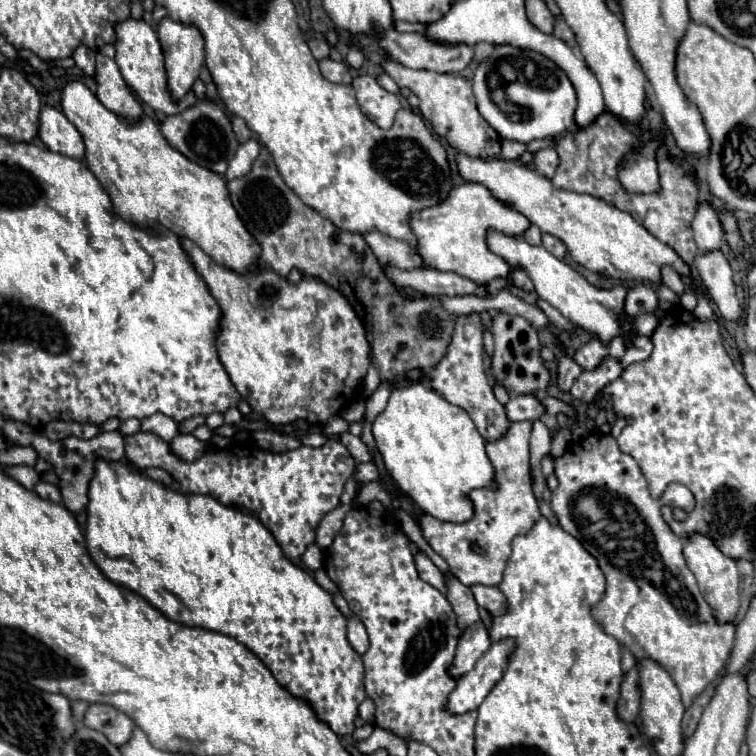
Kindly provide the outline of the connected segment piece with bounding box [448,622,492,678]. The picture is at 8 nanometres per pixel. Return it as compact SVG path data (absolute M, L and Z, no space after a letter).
M482 622L472 624L458 640L454 660L448 668L448 676L456 678L456 676L470 672L474 668L474 664L478 662L478 658L490 648L490 644L492 642L490 642L486 626Z

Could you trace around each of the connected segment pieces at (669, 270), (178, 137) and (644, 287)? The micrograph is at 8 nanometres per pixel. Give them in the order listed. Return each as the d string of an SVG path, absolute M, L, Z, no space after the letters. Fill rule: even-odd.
M664 266L660 270L660 274L662 274L662 284L664 286L668 286L670 290L674 290L678 296L684 294L684 282L680 280L680 276L676 274L676 270L672 266Z
M198 100L194 106L168 116L160 130L164 132L164 138L178 150L182 152L188 160L198 162L200 166L224 176L228 162L232 160L232 156L236 154L238 148L238 140L232 132L232 124L228 120L228 116L224 114L222 108L218 108L214 102L210 100Z
M638 284L626 296L624 314L626 314L626 318L634 318L640 312L654 312L656 304L658 304L658 296L656 296L654 288L648 284Z

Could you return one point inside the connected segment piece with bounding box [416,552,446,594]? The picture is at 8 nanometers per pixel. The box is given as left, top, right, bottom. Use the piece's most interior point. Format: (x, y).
(428, 572)

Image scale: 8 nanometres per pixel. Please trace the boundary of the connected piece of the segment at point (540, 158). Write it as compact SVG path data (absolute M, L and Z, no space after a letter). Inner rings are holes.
M544 148L544 150L538 150L534 154L534 166L536 166L536 172L546 176L546 178L552 178L556 168L558 168L558 154L554 148Z

